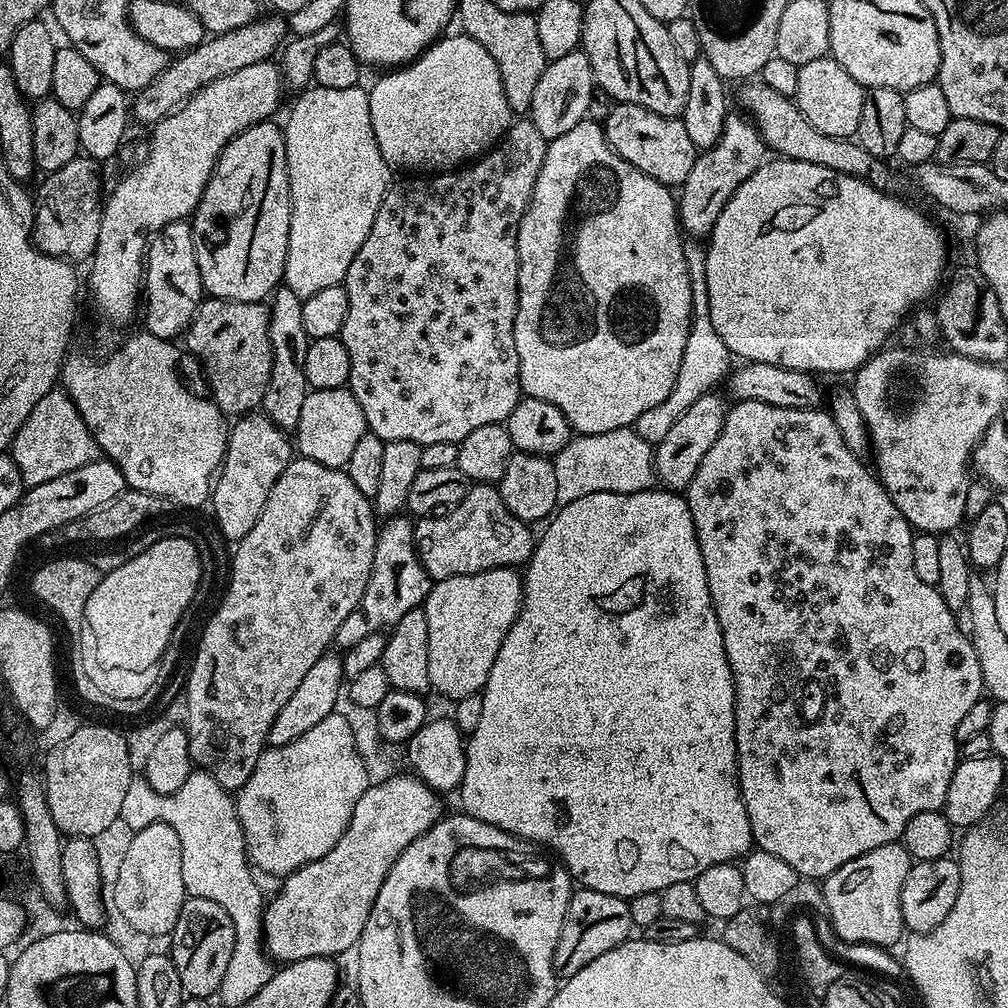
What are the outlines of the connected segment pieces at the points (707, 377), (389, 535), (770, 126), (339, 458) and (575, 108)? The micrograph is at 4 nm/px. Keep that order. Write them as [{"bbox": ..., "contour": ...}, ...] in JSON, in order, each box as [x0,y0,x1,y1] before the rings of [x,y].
[{"bbox":[634,239,734,446],"contour":[[[685,239],[682,246],[682,254],[686,254],[686,274],[690,278],[690,294],[692,295],[692,317],[688,323],[686,334],[686,350],[682,354],[682,366],[678,370],[678,378],[674,390],[670,390],[670,398],[666,402],[658,402],[651,410],[646,410],[634,425],[634,429],[646,443],[653,446],[662,442],[666,434],[702,398],[706,393],[717,387],[716,383],[723,381],[729,375],[734,364],[732,351],[718,338],[718,330],[714,330],[714,321],[710,319],[710,293],[706,290],[706,258],[704,253],[705,245],[699,239]]]},{"bbox":[334,514,433,650],"contour":[[[397,514],[385,524],[388,525],[379,529],[376,538],[374,562],[370,578],[366,582],[366,590],[360,599],[360,607],[354,609],[350,618],[342,622],[342,626],[338,626],[334,641],[337,649],[346,650],[355,646],[371,632],[391,629],[398,618],[402,618],[402,614],[410,614],[410,610],[421,607],[432,588],[433,581],[428,579],[420,554],[416,551],[416,539],[412,533],[413,521],[407,515]]]},{"bbox":[739,82,900,193],"contour":[[[744,82],[739,85],[740,104],[747,112],[753,124],[760,131],[765,145],[772,148],[777,157],[785,160],[801,160],[818,166],[826,166],[830,170],[838,170],[847,176],[857,176],[870,186],[883,192],[895,193],[900,180],[887,168],[885,161],[879,156],[870,154],[859,142],[847,136],[831,136],[822,134],[822,130],[814,130],[810,122],[802,114],[802,110],[790,96],[778,94],[770,90],[770,86],[759,82]]]},{"bbox":[294,388,367,470],"contour":[[[314,388],[309,391],[306,402],[302,402],[302,414],[294,433],[294,448],[303,459],[344,470],[350,462],[350,454],[354,454],[354,446],[358,446],[367,431],[362,406],[358,406],[351,388]]]},{"bbox":[530,50,596,141],"contour":[[[582,50],[562,54],[562,58],[549,60],[547,66],[542,70],[542,78],[538,78],[538,87],[534,89],[534,102],[530,109],[530,118],[534,126],[538,126],[538,134],[549,141],[566,134],[566,130],[578,126],[578,122],[589,115],[588,107],[592,104],[592,92],[596,88],[596,79],[590,66],[590,58]]]}]

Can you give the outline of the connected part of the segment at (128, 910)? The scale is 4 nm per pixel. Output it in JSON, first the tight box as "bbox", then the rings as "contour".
{"bbox":[111,821,188,936],"contour":[[[156,821],[137,829],[131,836],[114,878],[111,905],[121,911],[135,930],[150,936],[171,935],[188,897],[182,880],[178,834],[168,823]]]}

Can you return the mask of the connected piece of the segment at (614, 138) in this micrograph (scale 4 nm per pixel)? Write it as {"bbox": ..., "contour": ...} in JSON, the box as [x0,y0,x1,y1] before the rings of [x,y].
{"bbox":[602,102,698,186],"contour":[[[616,102],[611,106],[613,108],[609,110],[608,117],[602,120],[608,145],[619,156],[626,158],[630,166],[638,166],[642,174],[650,174],[650,178],[669,186],[683,184],[698,155],[694,142],[690,142],[690,134],[686,134],[683,119],[654,114],[654,110],[646,110],[637,104]]]}

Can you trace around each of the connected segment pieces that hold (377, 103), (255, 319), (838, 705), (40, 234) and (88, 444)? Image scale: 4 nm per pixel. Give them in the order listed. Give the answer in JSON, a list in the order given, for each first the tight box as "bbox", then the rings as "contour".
[{"bbox":[367,35,514,174],"contour":[[[461,35],[460,40],[447,36],[429,44],[412,63],[385,71],[381,75],[384,77],[367,89],[370,126],[374,126],[378,150],[382,150],[389,168],[401,168],[404,174],[439,174],[467,165],[489,151],[514,119],[510,102],[506,102],[506,90],[502,90],[502,74],[498,74],[490,53],[469,36]]]},{"bbox":[182,298,272,418],"contour":[[[205,298],[188,323],[182,340],[200,359],[208,375],[211,399],[228,418],[239,418],[259,409],[264,402],[266,382],[270,382],[272,343],[270,342],[269,305],[261,302],[234,302]]]},{"bbox":[686,400,985,882],"contour":[[[737,400],[728,409],[724,419],[722,434],[718,434],[718,442],[710,446],[706,458],[702,458],[702,466],[698,466],[698,474],[694,474],[692,481],[686,489],[686,499],[690,506],[690,514],[694,518],[698,546],[702,550],[702,562],[706,566],[706,582],[710,586],[710,598],[714,606],[714,614],[718,618],[718,626],[722,626],[722,642],[726,646],[726,658],[730,662],[732,681],[736,691],[736,766],[740,773],[740,793],[746,806],[746,814],[750,818],[750,830],[755,847],[766,854],[774,854],[774,858],[782,858],[787,862],[797,877],[809,876],[817,882],[832,876],[846,862],[858,858],[862,854],[870,854],[878,846],[895,844],[901,839],[906,830],[906,822],[914,818],[914,814],[923,812],[939,812],[946,802],[946,789],[950,786],[950,778],[954,774],[958,763],[958,724],[970,711],[970,706],[982,698],[985,691],[982,669],[979,666],[978,655],[965,629],[956,625],[957,613],[950,611],[942,598],[940,589],[922,582],[914,570],[914,554],[910,551],[914,529],[908,523],[908,519],[901,514],[898,506],[890,498],[890,494],[884,489],[883,484],[874,475],[873,469],[865,461],[858,459],[842,442],[842,434],[838,426],[834,426],[834,418],[827,410],[809,410],[807,408],[783,408],[782,406],[770,406],[766,402],[754,402],[753,400]]]},{"bbox":[32,156,102,262],"contour":[[[79,156],[43,177],[45,204],[35,207],[32,219],[32,243],[40,252],[74,262],[91,257],[101,229],[102,192],[100,196],[98,168],[99,163],[92,157]]]},{"bbox":[10,390,97,485],"contour":[[[53,390],[38,398],[34,410],[22,422],[18,434],[10,445],[10,455],[22,474],[25,485],[41,484],[58,478],[58,474],[70,474],[78,466],[86,466],[97,459],[96,440],[90,434],[82,414],[74,406],[67,392]]]}]

